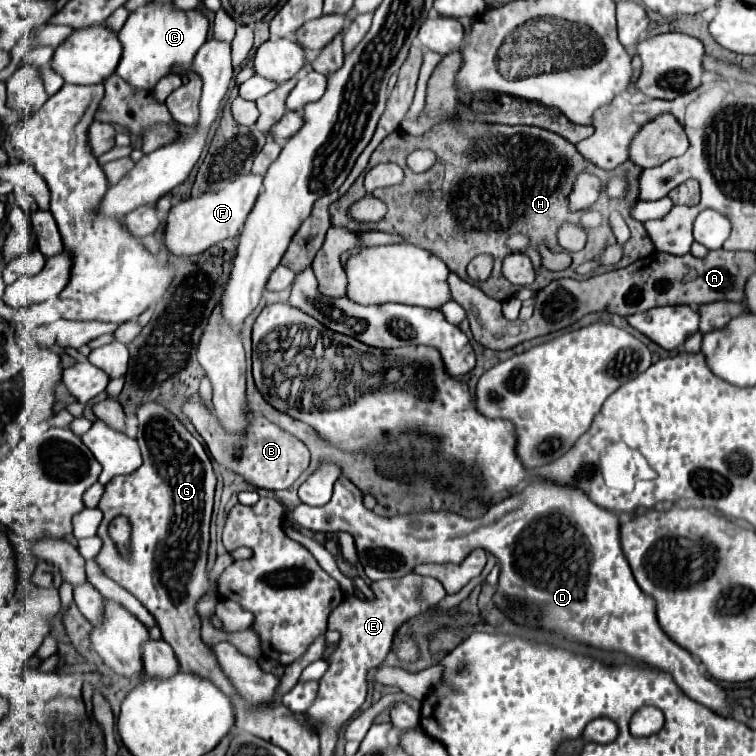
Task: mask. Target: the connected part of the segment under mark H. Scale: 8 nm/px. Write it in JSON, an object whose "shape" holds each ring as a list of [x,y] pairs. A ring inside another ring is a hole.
{"shape":[[[441,122],[437,124],[431,132],[423,134],[423,136],[409,136],[401,130],[395,130],[391,132],[379,146],[377,150],[373,152],[373,158],[369,160],[369,168],[373,168],[375,164],[379,162],[395,162],[399,164],[403,170],[405,170],[405,178],[401,184],[397,186],[389,186],[389,188],[379,188],[373,192],[375,198],[383,200],[387,204],[387,214],[383,216],[383,220],[379,222],[357,222],[355,218],[349,216],[349,208],[355,204],[355,200],[361,200],[367,192],[363,188],[363,176],[361,174],[355,184],[347,190],[345,196],[341,196],[337,202],[331,204],[329,212],[331,212],[331,222],[333,224],[339,224],[339,226],[345,226],[345,228],[355,228],[355,230],[381,230],[381,232],[397,232],[397,234],[403,234],[405,238],[409,238],[411,244],[417,244],[429,252],[433,252],[435,256],[439,256],[447,268],[455,274],[459,274],[463,280],[467,282],[473,282],[469,276],[467,276],[467,264],[477,256],[477,254],[491,254],[495,258],[495,266],[493,266],[493,274],[489,276],[489,280],[485,282],[473,282],[477,288],[481,288],[487,296],[503,302],[503,300],[509,300],[511,296],[515,296],[515,292],[519,290],[519,286],[511,284],[503,274],[501,274],[501,260],[513,252],[509,246],[507,246],[507,240],[513,236],[513,234],[525,234],[529,238],[529,246],[525,248],[525,252],[531,256],[531,262],[535,266],[535,272],[537,272],[537,278],[531,286],[533,292],[545,288],[553,278],[559,278],[557,272],[551,272],[547,268],[543,268],[541,264],[541,256],[539,252],[535,250],[535,246],[545,240],[549,244],[549,250],[551,252],[563,252],[563,248],[559,246],[557,242],[557,230],[561,228],[563,222],[579,222],[579,212],[569,212],[569,194],[573,190],[573,184],[575,184],[575,178],[577,178],[577,166],[583,166],[583,172],[591,172],[595,174],[601,182],[607,182],[615,172],[627,172],[629,176],[629,182],[631,182],[631,192],[627,198],[621,198],[621,200],[611,200],[607,198],[607,194],[601,190],[601,196],[599,200],[591,206],[593,210],[599,210],[603,216],[605,216],[605,222],[599,230],[595,232],[589,232],[589,240],[587,240],[587,246],[577,252],[577,254],[571,254],[573,258],[573,264],[567,268],[567,270],[561,270],[561,278],[579,278],[575,274],[575,266],[583,264],[583,262],[589,262],[589,260],[595,260],[599,256],[601,250],[605,250],[607,246],[611,246],[615,240],[611,228],[609,228],[609,214],[613,210],[621,212],[623,220],[627,222],[629,230],[631,230],[631,246],[633,248],[645,248],[647,252],[643,254],[651,254],[655,248],[651,244],[651,238],[643,226],[643,222],[635,220],[631,216],[631,208],[637,204],[639,200],[639,186],[635,184],[635,178],[639,178],[639,174],[643,172],[643,168],[639,168],[637,164],[631,164],[631,160],[623,162],[621,166],[617,166],[615,170],[611,172],[605,172],[601,168],[595,168],[595,164],[591,164],[589,160],[585,160],[579,150],[563,140],[563,136],[555,134],[555,132],[549,132],[549,130],[543,130],[543,128],[535,128],[535,126],[501,126],[501,124],[471,124],[471,122]],[[419,148],[427,148],[427,150],[433,150],[435,156],[437,156],[437,162],[433,164],[433,168],[429,168],[427,172],[423,174],[415,174],[409,170],[405,158],[413,152],[413,150],[419,150]]]}

